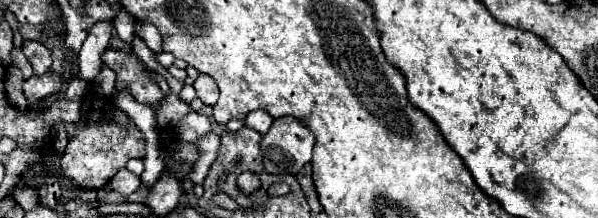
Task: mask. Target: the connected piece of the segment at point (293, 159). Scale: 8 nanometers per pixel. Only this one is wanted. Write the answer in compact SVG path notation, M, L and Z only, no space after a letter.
M295 117L275 119L263 135L263 165L273 175L295 175L311 161L315 135Z

